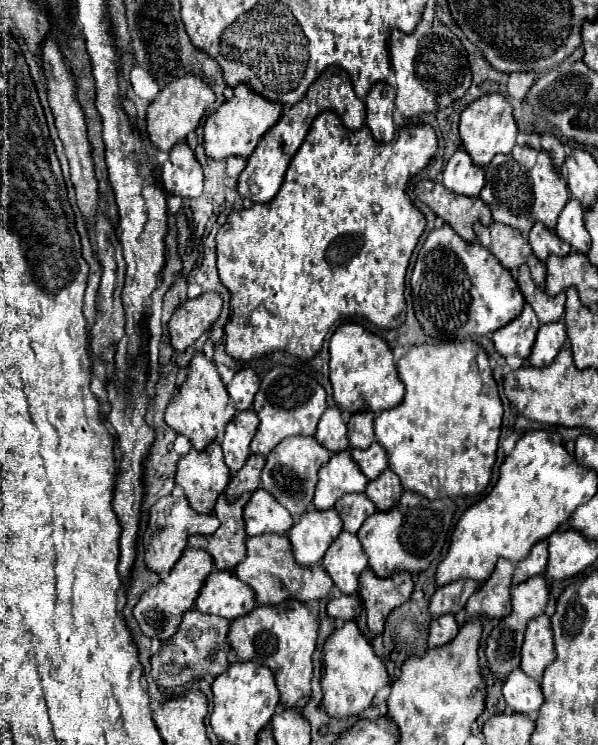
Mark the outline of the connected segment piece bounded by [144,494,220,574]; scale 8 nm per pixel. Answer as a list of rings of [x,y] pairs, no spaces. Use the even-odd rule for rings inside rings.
[[[164,496],[150,510],[148,530],[144,532],[144,558],[152,572],[166,574],[180,560],[182,550],[186,548],[186,540],[190,534],[212,534],[220,522],[214,514],[198,514],[186,500],[186,496]]]

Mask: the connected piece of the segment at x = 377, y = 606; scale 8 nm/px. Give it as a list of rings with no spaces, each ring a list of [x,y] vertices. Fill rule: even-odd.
[[[366,568],[360,574],[360,598],[372,634],[378,636],[384,632],[386,616],[410,598],[412,588],[414,582],[408,572],[398,572],[390,578],[378,578],[370,568]]]

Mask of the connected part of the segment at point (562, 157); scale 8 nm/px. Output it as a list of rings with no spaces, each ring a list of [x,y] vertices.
[[[544,132],[544,134],[540,136],[540,140],[542,140],[542,148],[552,156],[554,164],[556,164],[558,168],[562,168],[564,162],[566,162],[566,150],[564,150],[562,142],[560,142],[554,134],[550,134],[550,132]]]

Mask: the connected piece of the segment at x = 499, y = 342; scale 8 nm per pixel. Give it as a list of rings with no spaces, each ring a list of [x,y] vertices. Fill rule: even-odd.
[[[526,304],[522,314],[516,320],[512,320],[510,324],[506,324],[504,328],[494,332],[492,340],[494,340],[496,350],[502,356],[516,354],[526,360],[536,342],[538,328],[540,328],[540,322],[536,320],[536,314],[532,312],[532,308],[528,308],[528,304]]]

